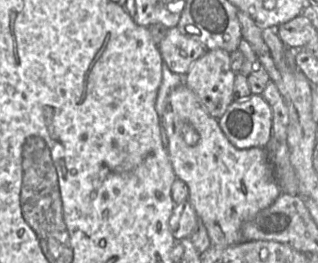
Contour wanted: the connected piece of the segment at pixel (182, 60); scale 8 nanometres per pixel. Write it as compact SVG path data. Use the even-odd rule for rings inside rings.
M177 26L167 29L158 49L164 64L181 75L186 74L190 66L208 51L199 41L182 34Z

